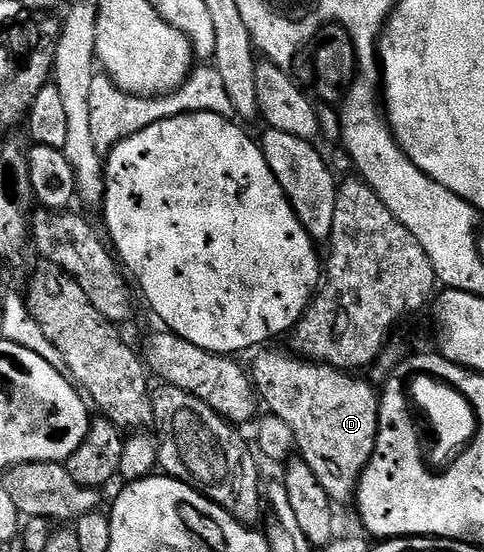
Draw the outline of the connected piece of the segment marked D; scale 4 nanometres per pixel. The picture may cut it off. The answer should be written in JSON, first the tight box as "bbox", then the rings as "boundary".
{"bbox":[251,352,380,503],"boundary":[[[292,352],[286,353],[265,353],[257,362],[254,363],[253,369],[251,365],[251,376],[253,378],[254,386],[259,394],[260,400],[263,402],[270,414],[279,419],[283,419],[283,423],[287,423],[287,427],[291,427],[291,431],[295,435],[298,454],[300,458],[307,463],[311,471],[315,472],[315,477],[319,483],[323,483],[323,491],[327,491],[327,495],[334,503],[341,503],[341,501],[352,502],[358,493],[358,486],[361,484],[361,476],[367,467],[371,455],[375,451],[375,443],[378,437],[378,415],[380,413],[380,398],[377,391],[373,391],[372,387],[363,382],[357,381],[347,374],[344,370],[331,368],[329,365],[318,365],[312,361],[304,360]]]}

